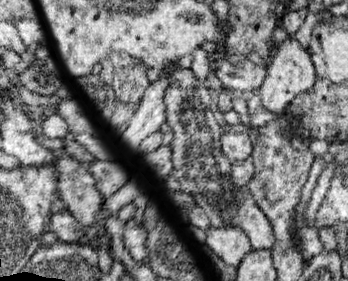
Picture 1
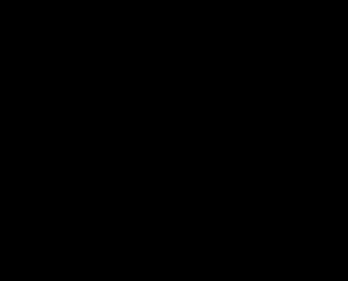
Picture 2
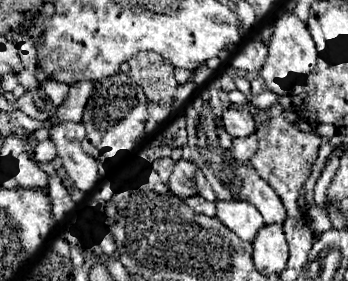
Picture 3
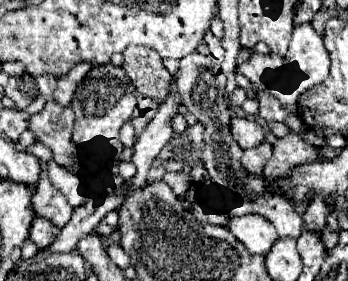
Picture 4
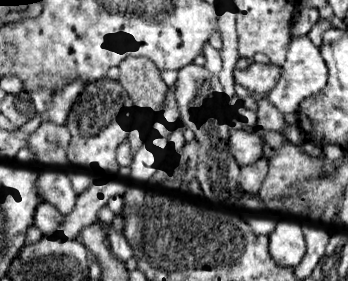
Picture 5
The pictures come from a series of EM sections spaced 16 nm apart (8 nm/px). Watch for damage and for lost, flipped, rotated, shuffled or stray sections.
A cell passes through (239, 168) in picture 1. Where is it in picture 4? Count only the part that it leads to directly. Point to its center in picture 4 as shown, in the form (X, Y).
(256, 159)

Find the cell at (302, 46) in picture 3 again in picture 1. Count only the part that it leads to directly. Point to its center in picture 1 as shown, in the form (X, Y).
(291, 73)

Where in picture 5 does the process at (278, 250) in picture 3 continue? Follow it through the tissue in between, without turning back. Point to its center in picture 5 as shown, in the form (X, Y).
(288, 244)

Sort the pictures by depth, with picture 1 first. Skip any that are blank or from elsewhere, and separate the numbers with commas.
1, 3, 5, 4

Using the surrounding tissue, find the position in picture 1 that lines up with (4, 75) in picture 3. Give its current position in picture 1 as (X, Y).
(4, 55)

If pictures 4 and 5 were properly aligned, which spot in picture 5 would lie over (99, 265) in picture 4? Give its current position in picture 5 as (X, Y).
(101, 256)

